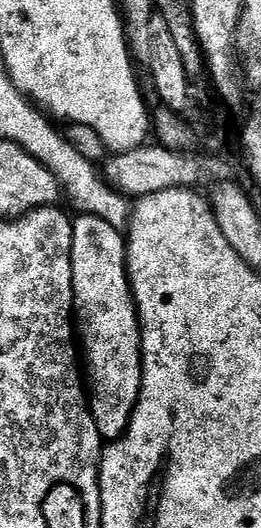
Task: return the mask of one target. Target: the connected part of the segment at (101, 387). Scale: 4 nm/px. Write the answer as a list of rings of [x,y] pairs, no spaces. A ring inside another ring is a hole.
[[[77,214],[72,225],[72,302],[79,323],[78,339],[82,344],[82,363],[86,368],[90,410],[98,425],[101,440],[115,441],[127,431],[136,404],[140,402],[144,370],[140,364],[140,318],[133,303],[132,286],[128,281],[126,239],[114,225],[107,224],[99,216]]]

